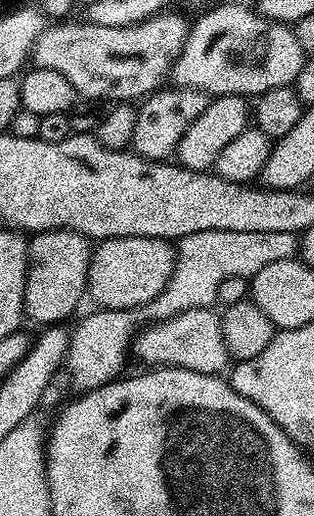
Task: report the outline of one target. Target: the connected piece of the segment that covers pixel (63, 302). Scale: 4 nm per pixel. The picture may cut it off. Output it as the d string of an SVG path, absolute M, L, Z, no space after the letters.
M70 229L32 234L29 241L29 270L23 291L25 317L28 320L38 321L41 327L68 322L77 304L86 300L93 250L90 238Z

